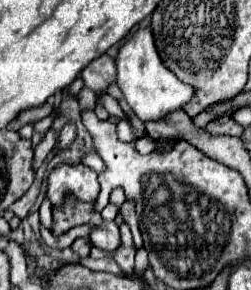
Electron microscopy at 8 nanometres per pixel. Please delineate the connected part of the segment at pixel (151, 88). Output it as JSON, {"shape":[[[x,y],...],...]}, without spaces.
{"shape":[[[139,29],[121,49],[117,55],[117,85],[123,91],[125,101],[135,111],[135,115],[143,121],[159,121],[165,119],[169,113],[183,109],[195,95],[195,87],[179,81],[173,71],[169,71],[157,55],[155,41],[149,29]]]}

